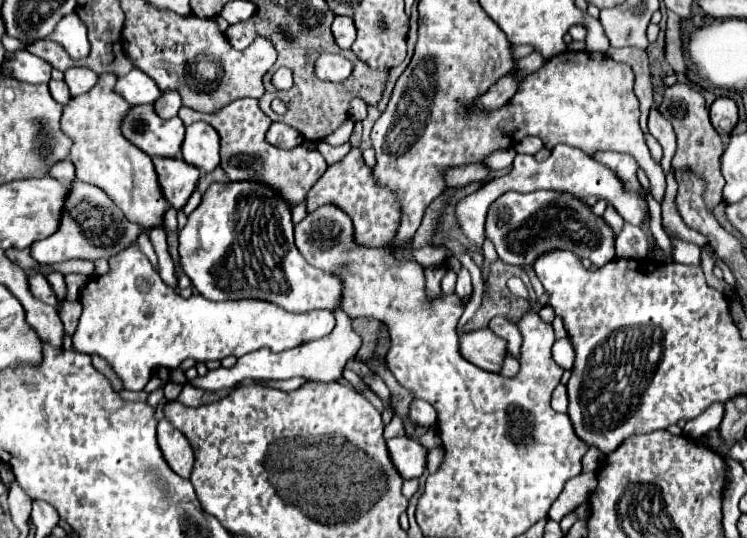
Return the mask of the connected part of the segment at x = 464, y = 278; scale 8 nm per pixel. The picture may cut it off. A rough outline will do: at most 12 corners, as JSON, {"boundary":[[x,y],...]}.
{"boundary":[[469,271],[457,273],[455,293],[463,298],[473,291]]}

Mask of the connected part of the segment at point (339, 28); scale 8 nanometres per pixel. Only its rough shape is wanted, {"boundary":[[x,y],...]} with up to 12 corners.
{"boundary":[[351,17],[333,21],[333,37],[341,49],[351,49],[357,29]]}

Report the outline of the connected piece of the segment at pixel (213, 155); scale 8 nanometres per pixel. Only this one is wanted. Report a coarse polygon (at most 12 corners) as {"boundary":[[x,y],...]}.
{"boundary":[[209,123],[187,127],[181,155],[213,171],[219,135]]}

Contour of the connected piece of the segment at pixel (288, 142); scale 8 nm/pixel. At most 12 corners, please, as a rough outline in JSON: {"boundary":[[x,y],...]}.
{"boundary":[[271,123],[267,141],[291,149],[301,145],[299,131],[285,123]]}

